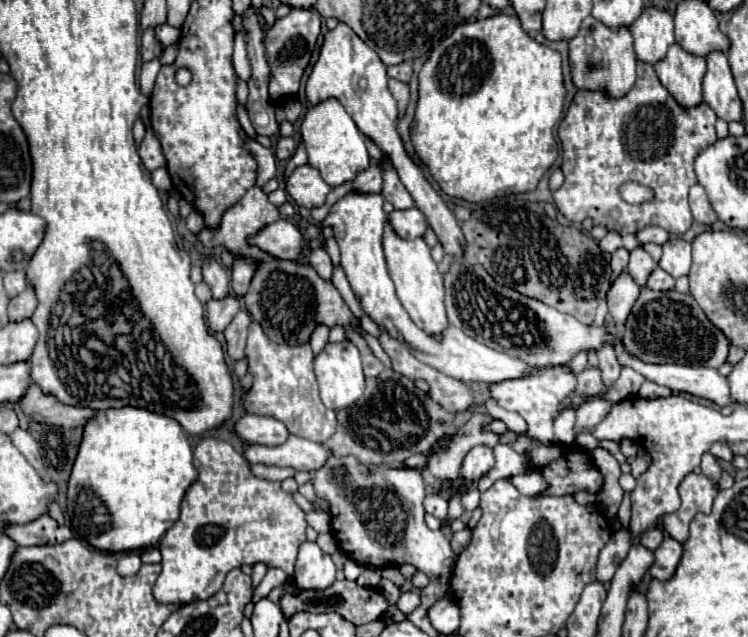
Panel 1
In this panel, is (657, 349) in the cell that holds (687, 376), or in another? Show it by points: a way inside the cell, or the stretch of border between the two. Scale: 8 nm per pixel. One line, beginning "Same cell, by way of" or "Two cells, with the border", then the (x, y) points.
Two cells, with the border (619, 335), (625, 351), (630, 356), (637, 357), (638, 360), (646, 364), (681, 364), (684, 366), (705, 366), (718, 369)

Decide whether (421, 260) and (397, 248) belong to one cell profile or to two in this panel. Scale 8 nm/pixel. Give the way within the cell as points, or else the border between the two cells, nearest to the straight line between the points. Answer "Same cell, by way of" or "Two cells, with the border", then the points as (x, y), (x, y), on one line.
Same cell, by way of (408, 258)

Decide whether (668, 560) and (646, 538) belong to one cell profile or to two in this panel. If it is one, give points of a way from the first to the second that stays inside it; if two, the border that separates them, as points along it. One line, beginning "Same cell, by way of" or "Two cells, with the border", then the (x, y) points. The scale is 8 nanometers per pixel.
Two cells, with the border (653, 551), (657, 550), (660, 547), (660, 544), (663, 542), (663, 539), (665, 538), (665, 535)

